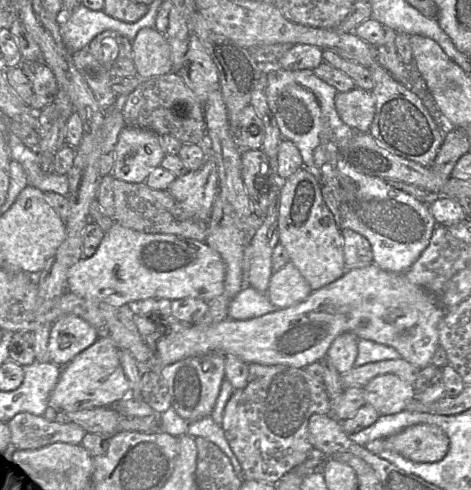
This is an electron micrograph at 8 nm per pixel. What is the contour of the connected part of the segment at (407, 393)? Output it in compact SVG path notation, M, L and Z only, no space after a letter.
M394 374L373 378L363 387L366 404L371 405L380 415L392 415L404 411L415 399L413 385Z

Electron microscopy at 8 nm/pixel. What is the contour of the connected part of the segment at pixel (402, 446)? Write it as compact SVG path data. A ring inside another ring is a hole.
M417 424L383 439L376 439L364 446L378 455L383 450L394 451L413 462L440 461L449 450L449 438L439 427Z

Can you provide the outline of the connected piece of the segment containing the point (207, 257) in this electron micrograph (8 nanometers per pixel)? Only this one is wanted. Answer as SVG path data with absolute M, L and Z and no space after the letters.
M115 222L108 232L105 233L101 243L95 253L88 258L82 257L73 264L67 272L67 290L88 300L105 302L113 306L132 305L140 300L148 298L163 298L170 301L182 298L198 298L204 301L210 301L222 294L224 290L225 265L217 251L212 249L206 242L201 242L174 234L148 234L139 232L120 225Z

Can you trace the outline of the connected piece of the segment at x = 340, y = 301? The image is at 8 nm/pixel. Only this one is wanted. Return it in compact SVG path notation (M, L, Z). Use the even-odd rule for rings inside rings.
M372 263L363 268L347 269L337 280L311 291L303 301L256 318L233 320L228 317L212 325L186 324L176 320L172 315L159 318L135 314L133 320L143 343L150 351L150 359L146 365L151 370L159 370L188 357L211 353L235 355L247 364L305 368L324 358L333 340L342 333L351 333L357 338L390 346L398 351L402 359L422 369L431 364L431 359L440 345L438 326L445 312L434 295L410 283L404 273L387 272Z

